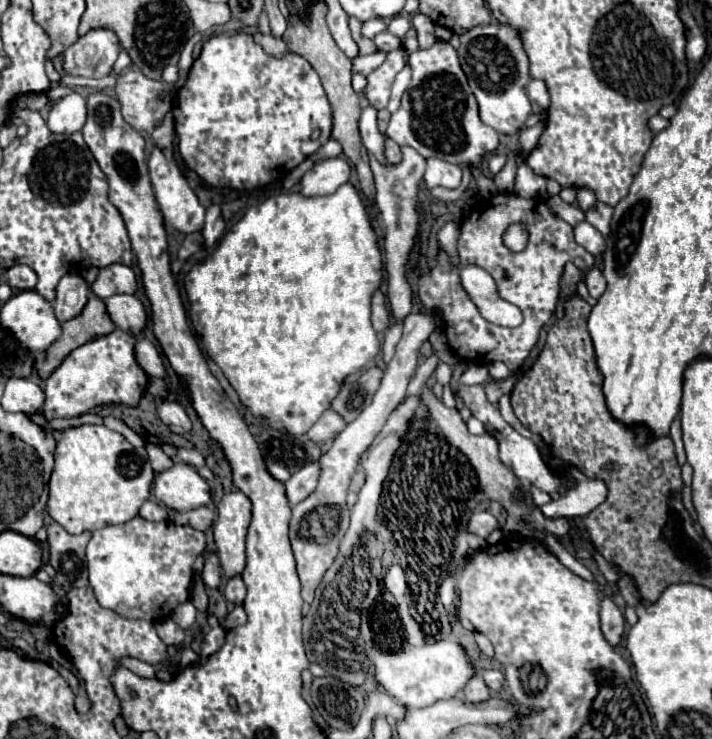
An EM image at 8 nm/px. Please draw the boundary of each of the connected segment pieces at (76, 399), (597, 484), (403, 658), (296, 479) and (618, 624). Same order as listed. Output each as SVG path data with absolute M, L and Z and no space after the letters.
M113 330L75 348L63 364L45 382L43 416L47 420L73 418L85 414L89 408L101 404L127 404L137 406L147 386L147 376L135 360L135 338L123 330Z
M569 466L567 476L575 478L573 488L567 488L559 500L551 500L549 504L537 508L541 514L549 516L551 520L555 520L557 516L561 516L561 518L575 516L575 510L589 510L591 512L607 496L607 488L605 488L603 480L589 480L575 466Z
M441 640L435 644L401 650L393 654L379 652L373 656L373 664L377 668L375 676L379 684L401 704L411 708L423 708L437 700L453 698L477 674L475 666L471 664L469 656L457 640Z
M309 462L285 482L285 490L287 490L287 498L291 506L305 500L305 496L309 496L313 488L317 488L319 474L321 474L319 462Z
M605 598L601 602L601 632L603 632L605 640L611 646L617 646L623 636L623 630L625 630L623 612L609 598Z

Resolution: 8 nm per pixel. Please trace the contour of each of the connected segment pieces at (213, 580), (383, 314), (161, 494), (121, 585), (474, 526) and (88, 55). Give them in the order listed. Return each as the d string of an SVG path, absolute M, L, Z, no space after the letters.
M211 552L207 558L205 558L205 568L203 568L203 582L209 586L209 588L217 588L219 582L221 582L221 566L219 566L219 558L217 558L217 552Z
M379 290L373 294L373 302L371 302L371 322L377 332L389 326L389 310L385 304L385 296Z
M173 464L173 468L157 474L153 494L159 502L177 512L207 506L211 502L207 482L189 464Z
M141 516L117 526L105 526L93 532L87 544L87 570L89 584L95 592L97 602L125 618L159 620L167 618L173 608L189 600L189 586L193 578L193 562L206 549L206 536L193 528L177 528L171 522L149 522Z
M477 512L471 516L469 520L469 532L481 536L481 538L487 538L493 530L499 530L499 520L491 514L491 512Z
M91 30L65 50L63 68L71 76L103 78L111 72L119 52L119 40L111 30Z

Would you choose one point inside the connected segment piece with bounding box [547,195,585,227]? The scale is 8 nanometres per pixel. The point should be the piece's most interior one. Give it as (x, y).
(570, 213)

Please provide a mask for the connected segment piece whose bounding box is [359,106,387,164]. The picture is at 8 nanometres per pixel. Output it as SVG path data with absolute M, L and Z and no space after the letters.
M373 106L363 108L361 118L359 118L359 132L361 132L361 140L363 140L365 148L369 152L373 152L373 156L377 156L377 160L381 160L381 164L387 164L387 160L385 160L385 138L379 132L377 110Z

